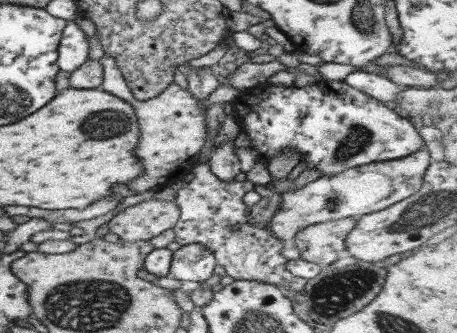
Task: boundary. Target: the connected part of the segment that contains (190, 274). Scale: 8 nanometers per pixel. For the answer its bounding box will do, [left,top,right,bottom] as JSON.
[169,244,218,282]

